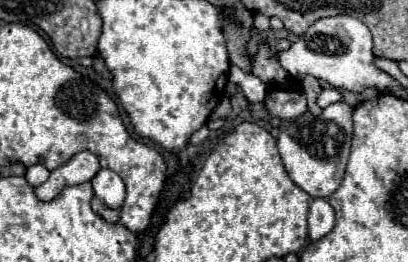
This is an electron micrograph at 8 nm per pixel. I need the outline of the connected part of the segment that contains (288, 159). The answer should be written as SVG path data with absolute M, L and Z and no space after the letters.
M333 103L323 109L319 117L303 115L281 129L277 147L285 163L285 169L295 185L307 191L311 197L329 197L341 185L345 165L349 159L349 147L353 137L353 109L347 103Z

